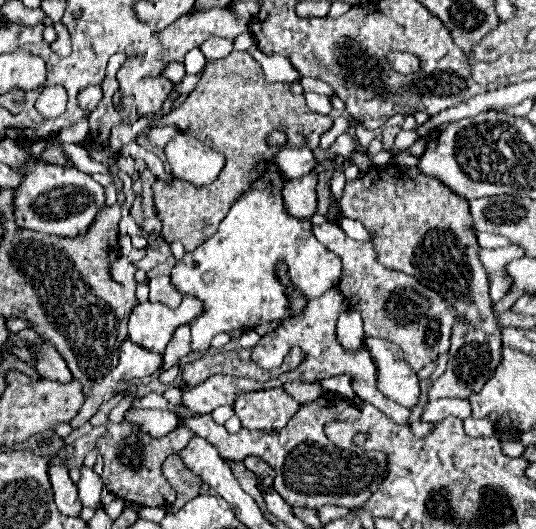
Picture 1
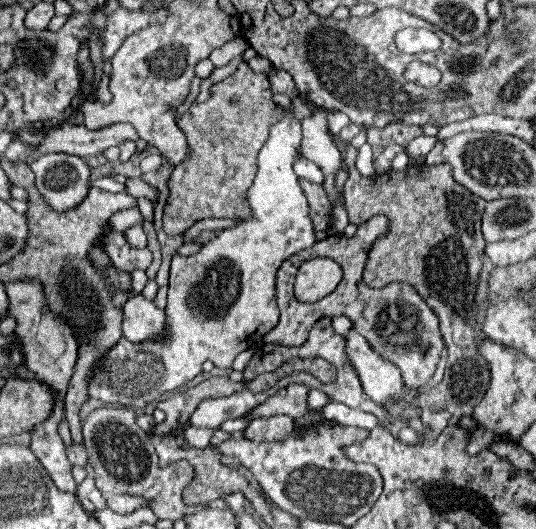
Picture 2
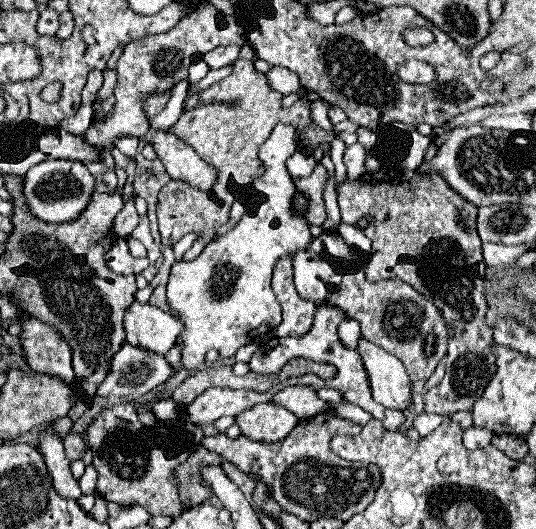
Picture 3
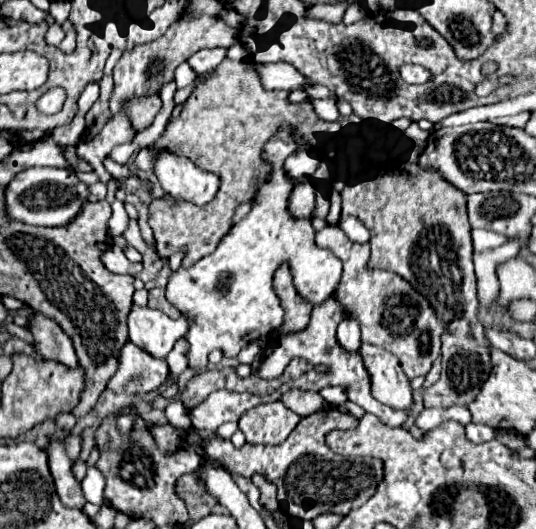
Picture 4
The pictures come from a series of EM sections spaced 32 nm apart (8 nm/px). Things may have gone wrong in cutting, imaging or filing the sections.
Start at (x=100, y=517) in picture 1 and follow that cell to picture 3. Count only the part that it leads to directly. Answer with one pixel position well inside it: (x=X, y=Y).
(x=99, y=513)

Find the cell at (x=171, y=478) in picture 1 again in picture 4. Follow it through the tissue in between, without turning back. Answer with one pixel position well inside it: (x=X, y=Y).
(x=199, y=502)

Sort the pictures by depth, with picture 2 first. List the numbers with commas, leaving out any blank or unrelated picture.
2, 3, 4, 1

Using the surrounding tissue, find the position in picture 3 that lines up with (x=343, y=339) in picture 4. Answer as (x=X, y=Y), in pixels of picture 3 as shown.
(x=344, y=340)

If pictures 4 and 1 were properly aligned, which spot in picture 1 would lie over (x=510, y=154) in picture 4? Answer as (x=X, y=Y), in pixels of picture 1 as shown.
(x=514, y=152)

